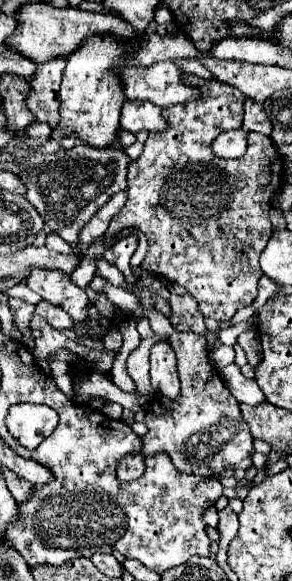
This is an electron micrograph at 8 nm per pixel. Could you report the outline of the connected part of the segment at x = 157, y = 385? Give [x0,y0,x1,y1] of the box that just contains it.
[151,343,179,399]

